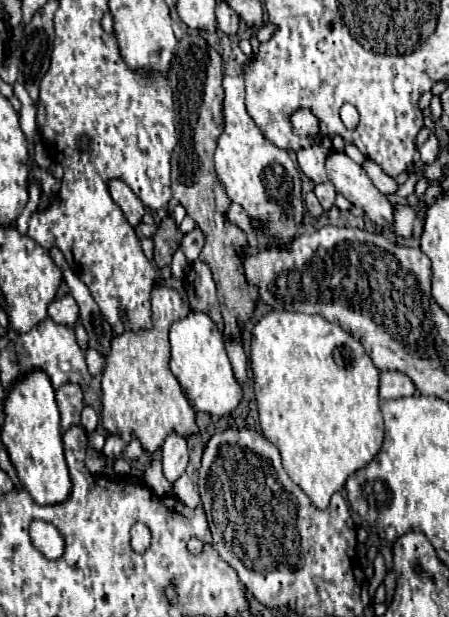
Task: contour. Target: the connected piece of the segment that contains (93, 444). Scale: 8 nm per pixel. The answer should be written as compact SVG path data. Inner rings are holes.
M96 430L94 434L90 434L90 436L88 436L88 444L90 444L90 448L92 448L94 452L98 452L98 454L102 454L104 440L106 440L104 430Z

